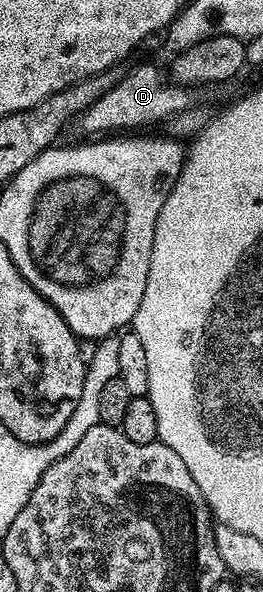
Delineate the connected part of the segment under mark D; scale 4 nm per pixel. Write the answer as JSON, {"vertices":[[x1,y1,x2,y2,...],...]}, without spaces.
{"vertices":[[136,66,125,78,121,77,115,86,111,86,105,94,84,113,79,115,78,123,88,136,104,136,109,132,134,132,138,126,148,126,151,122,167,123,169,118,189,109,193,105,193,91,187,86,170,80,156,66]]}

